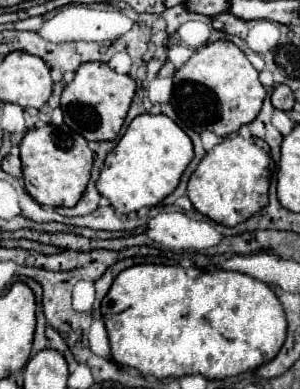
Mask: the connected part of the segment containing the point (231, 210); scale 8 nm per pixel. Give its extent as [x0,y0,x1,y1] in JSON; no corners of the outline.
[187,135,271,227]

